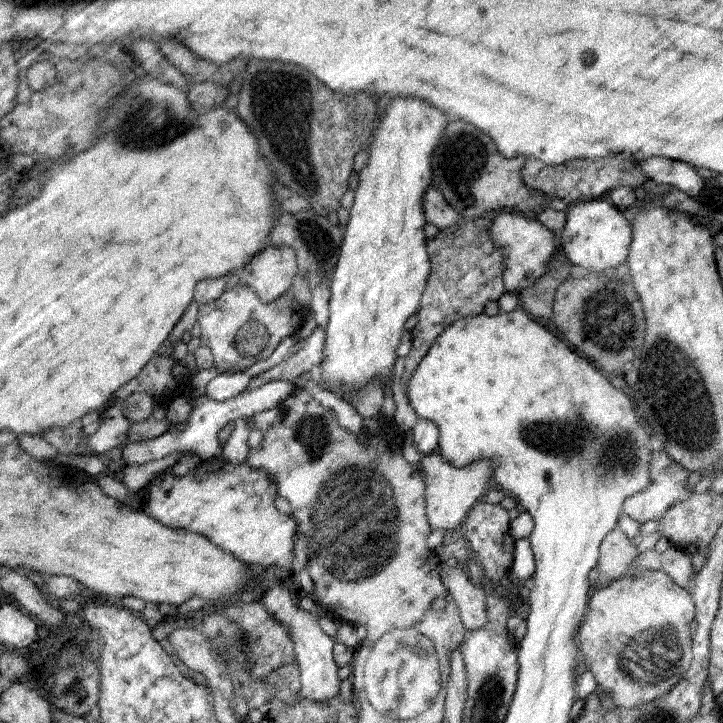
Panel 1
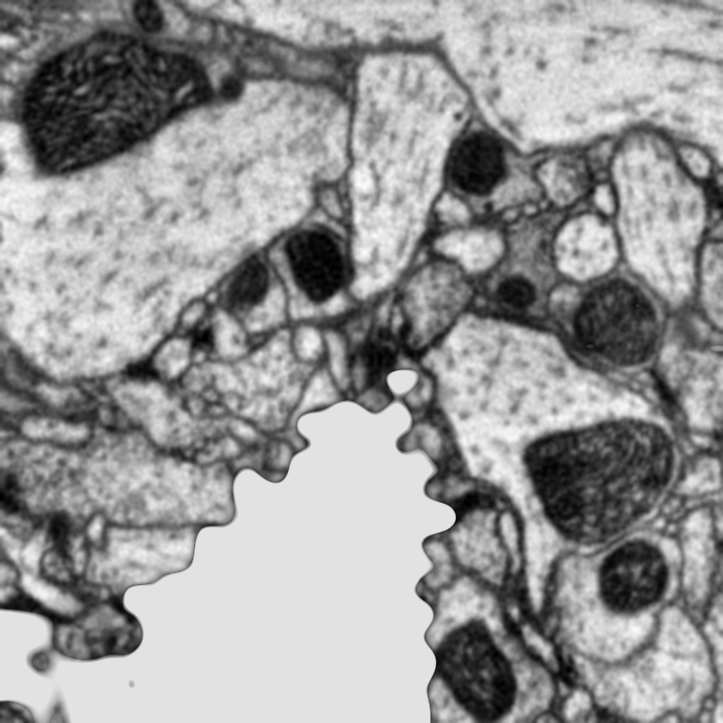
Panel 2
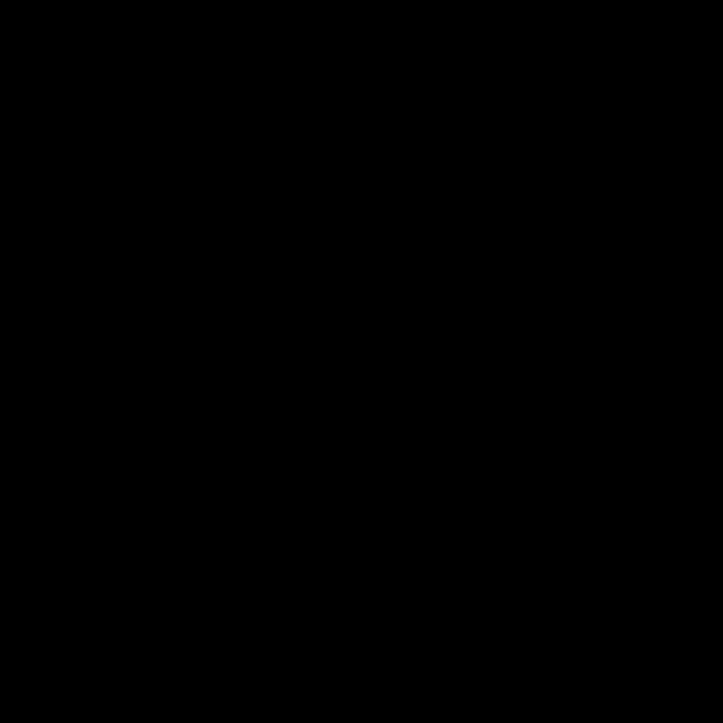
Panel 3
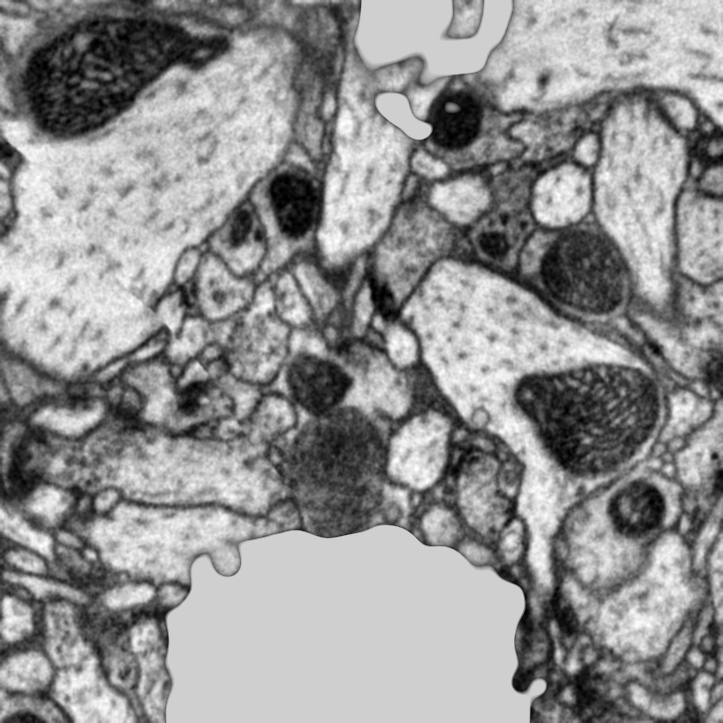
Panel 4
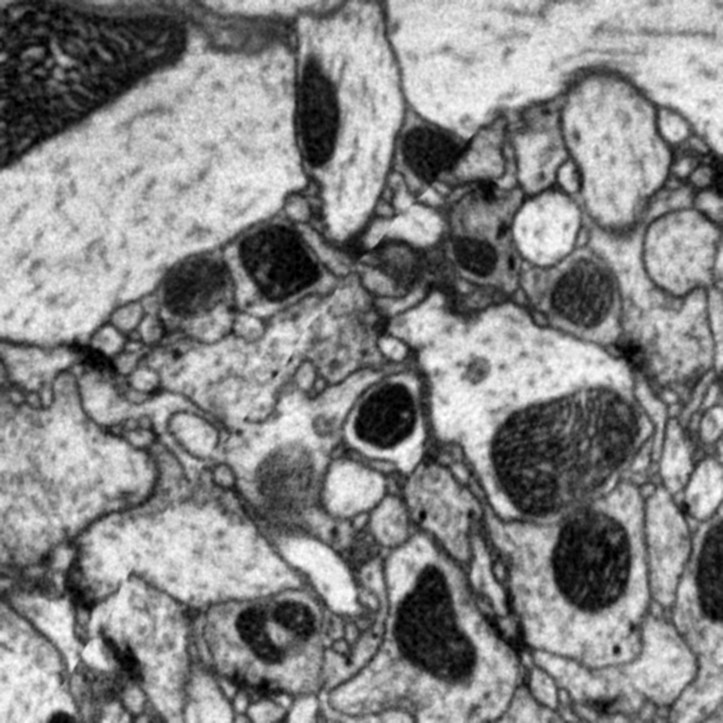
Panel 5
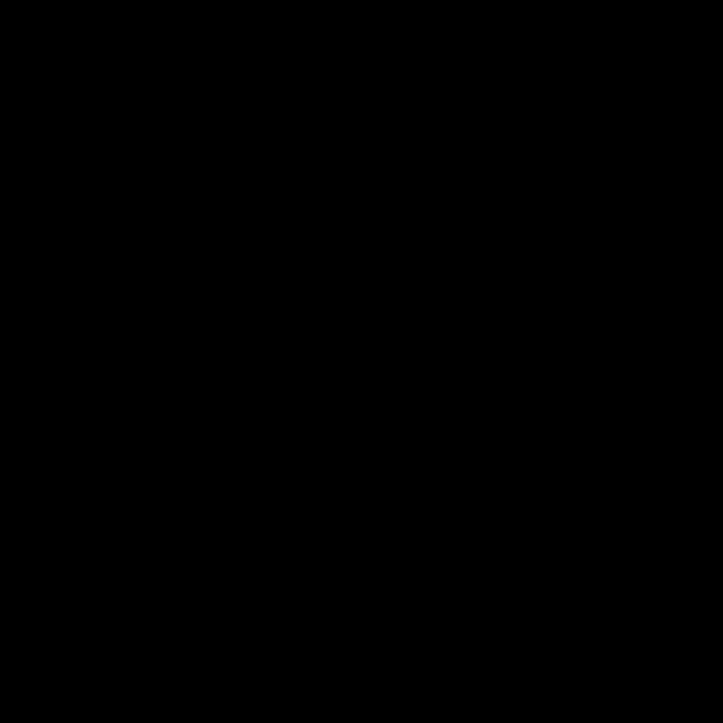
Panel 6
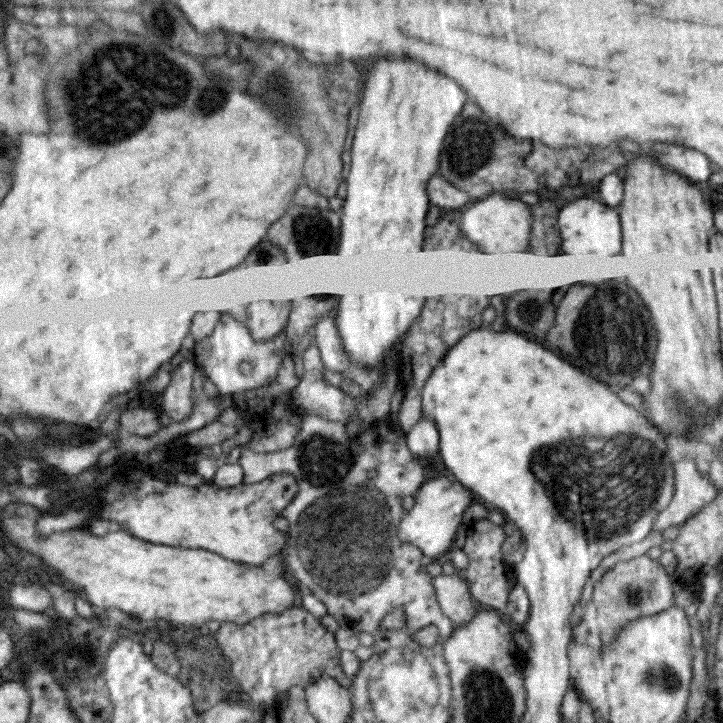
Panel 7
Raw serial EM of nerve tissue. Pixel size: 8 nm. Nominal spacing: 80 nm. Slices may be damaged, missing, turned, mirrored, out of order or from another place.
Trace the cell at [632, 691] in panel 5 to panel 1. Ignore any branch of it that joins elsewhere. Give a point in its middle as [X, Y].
[637, 640]

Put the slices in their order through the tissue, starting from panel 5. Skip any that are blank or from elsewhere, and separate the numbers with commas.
5, 2, 4, 7, 1

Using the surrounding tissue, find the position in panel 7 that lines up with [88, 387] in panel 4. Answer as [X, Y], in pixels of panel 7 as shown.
[82, 420]

